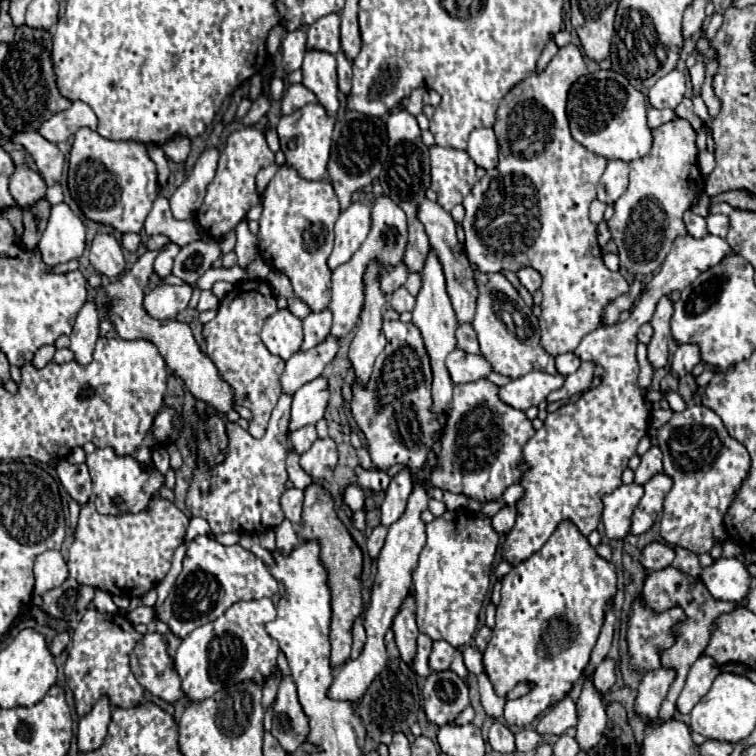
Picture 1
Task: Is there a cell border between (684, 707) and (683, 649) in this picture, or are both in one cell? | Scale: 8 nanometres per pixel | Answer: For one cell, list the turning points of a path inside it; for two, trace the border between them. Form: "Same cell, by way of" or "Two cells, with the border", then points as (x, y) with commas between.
Two cells, with the border (676, 709), (677, 699), (679, 698), (680, 692), (683, 690), (683, 687), (685, 686), (687, 673), (689, 672), (691, 665), (702, 654), (704, 654)

